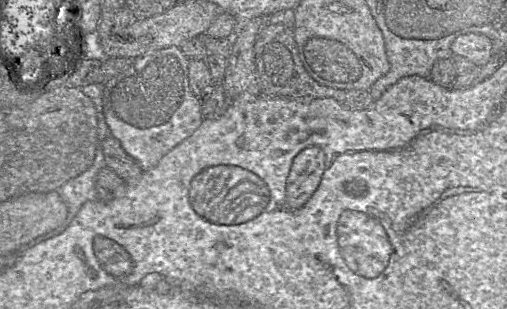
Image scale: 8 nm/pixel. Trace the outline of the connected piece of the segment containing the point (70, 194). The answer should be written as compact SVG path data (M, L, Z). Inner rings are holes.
M100 146L97 148L96 155L92 165L79 176L67 181L60 188L56 189L67 206L67 218L64 223L46 233L32 240L24 245L20 250L32 247L44 240L55 237L61 234L72 222L82 205L88 201L96 200L97 194L95 191L95 178L98 172L106 166L105 158Z

